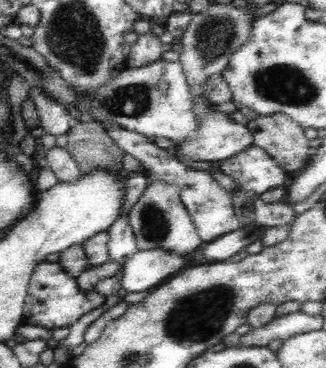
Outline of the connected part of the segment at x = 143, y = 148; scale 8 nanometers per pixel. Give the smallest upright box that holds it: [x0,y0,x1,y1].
[103,123,241,243]

